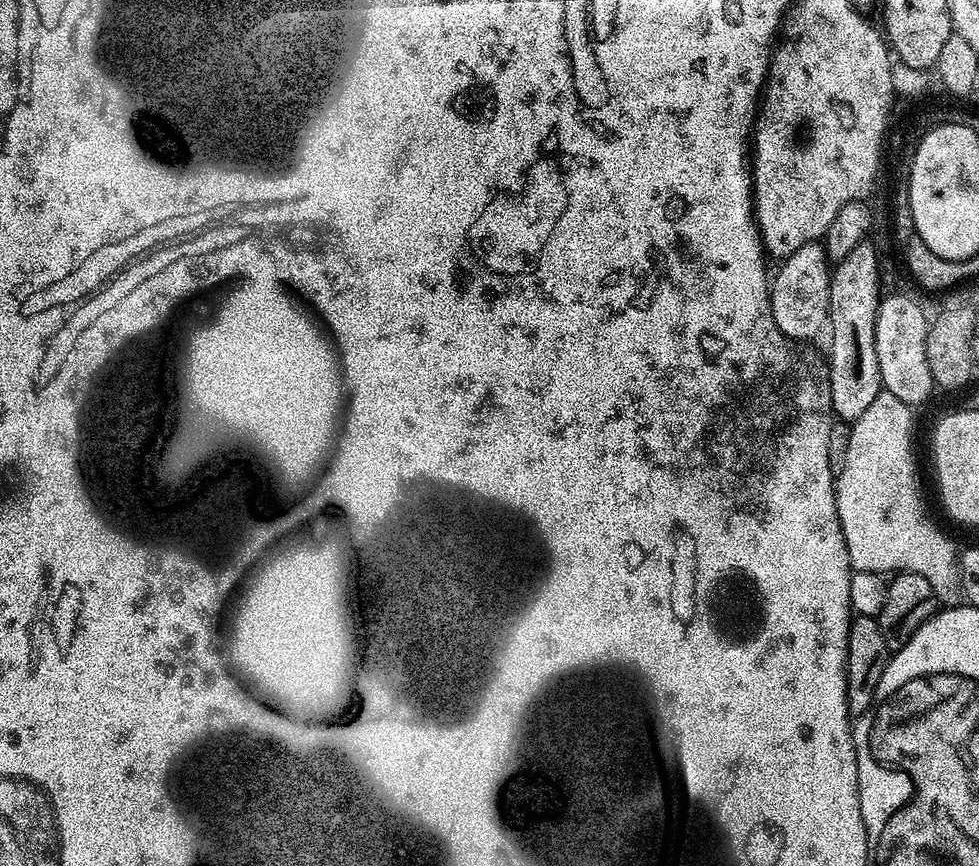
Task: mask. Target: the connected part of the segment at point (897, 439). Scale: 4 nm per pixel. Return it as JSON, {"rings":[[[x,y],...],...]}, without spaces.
{"rings":[[[882,390],[878,394],[878,398],[874,398],[874,402],[870,402],[870,406],[863,412],[862,418],[851,421],[848,433],[850,446],[846,446],[846,470],[839,472],[834,480],[836,486],[836,509],[838,510],[840,525],[844,531],[844,541],[848,547],[848,561],[853,572],[879,572],[881,574],[913,572],[914,574],[922,574],[922,578],[926,578],[926,582],[930,582],[937,601],[941,605],[952,606],[962,596],[960,591],[958,548],[955,548],[934,525],[924,524],[924,508],[920,505],[920,492],[916,489],[916,460],[912,457],[912,412],[913,409],[906,402],[902,402],[902,398],[894,398],[894,394]]]}

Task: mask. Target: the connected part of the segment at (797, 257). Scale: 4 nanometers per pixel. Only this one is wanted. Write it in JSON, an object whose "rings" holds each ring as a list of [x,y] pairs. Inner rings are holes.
{"rings":[[[816,241],[800,246],[794,254],[781,261],[781,268],[770,282],[771,314],[776,328],[787,339],[798,342],[811,340],[827,325],[829,312],[830,261],[823,245]]]}

